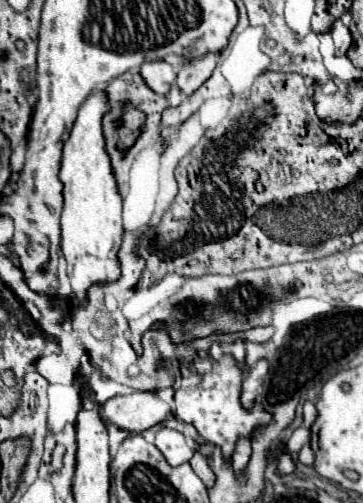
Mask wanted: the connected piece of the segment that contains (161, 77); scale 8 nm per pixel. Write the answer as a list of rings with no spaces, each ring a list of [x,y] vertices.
[[[147,61],[141,65],[141,75],[145,83],[159,95],[167,95],[175,85],[175,69],[165,61]]]

